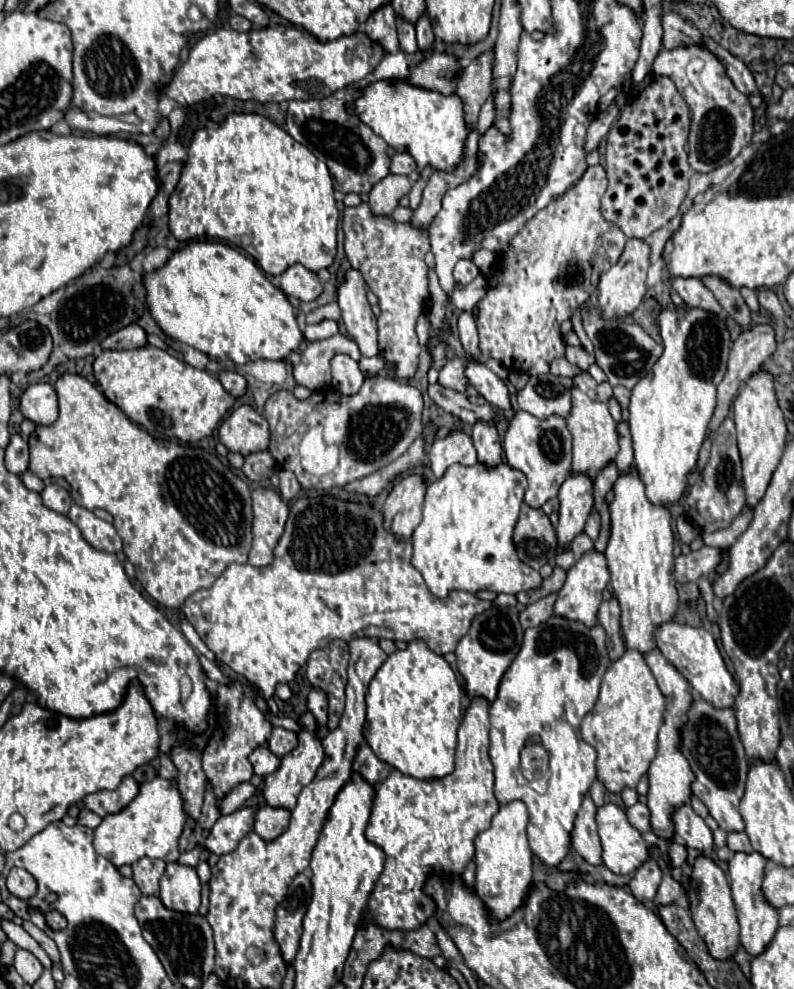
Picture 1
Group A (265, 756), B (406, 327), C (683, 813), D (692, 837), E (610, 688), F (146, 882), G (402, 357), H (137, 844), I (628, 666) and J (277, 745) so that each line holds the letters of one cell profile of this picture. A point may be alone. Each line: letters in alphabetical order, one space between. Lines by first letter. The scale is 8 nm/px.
A
B G
C D
E I
F
H
J

